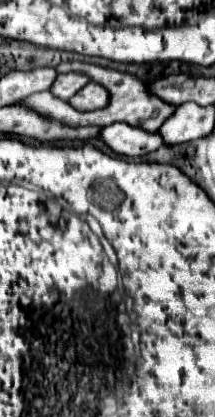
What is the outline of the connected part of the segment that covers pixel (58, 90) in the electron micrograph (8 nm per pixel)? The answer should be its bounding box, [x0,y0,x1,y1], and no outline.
[51,72,91,100]

